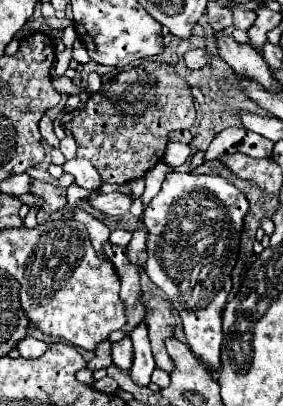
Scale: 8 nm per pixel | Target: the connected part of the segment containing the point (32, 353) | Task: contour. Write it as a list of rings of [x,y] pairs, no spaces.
[[[25,337],[25,339],[17,345],[17,349],[19,349],[21,357],[25,357],[25,359],[33,359],[33,357],[41,357],[41,355],[45,353],[47,345],[45,345],[43,341],[39,341],[39,339]]]

